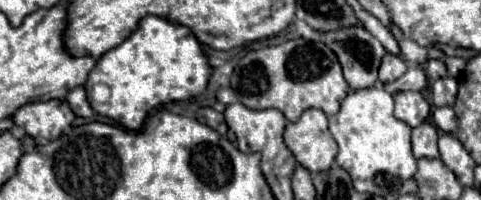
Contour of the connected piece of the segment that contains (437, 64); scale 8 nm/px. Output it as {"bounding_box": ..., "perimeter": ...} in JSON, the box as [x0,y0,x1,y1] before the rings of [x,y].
{"bounding_box":[427,60,447,82],"perimeter":[[[429,60],[429,62],[427,62],[427,78],[429,78],[431,82],[435,82],[437,78],[443,78],[443,76],[447,76],[445,64],[443,64],[441,60]]]}

